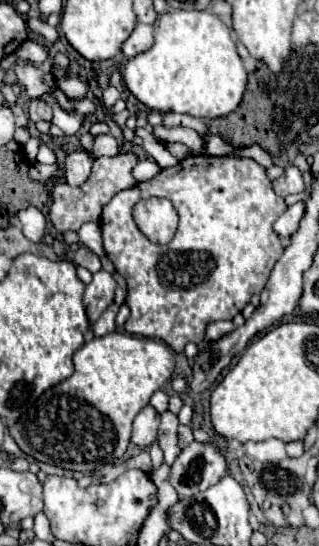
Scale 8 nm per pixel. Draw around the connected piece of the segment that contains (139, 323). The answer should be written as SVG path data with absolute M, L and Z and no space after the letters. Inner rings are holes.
M188 156L180 164L162 170L152 180L118 192L102 210L100 228L106 256L114 262L116 272L122 274L128 284L126 304L130 308L130 318L124 324L126 332L160 338L176 354L182 354L188 342L202 342L204 330L210 322L232 320L236 314L240 314L250 298L264 290L264 284L268 282L274 264L284 252L280 238L272 230L272 224L278 216L284 214L284 208L288 206L284 198L274 194L266 170L254 160L236 156ZM152 196L172 200L180 216L176 236L166 246L148 242L148 238L138 230L132 220L132 206L138 200Z

